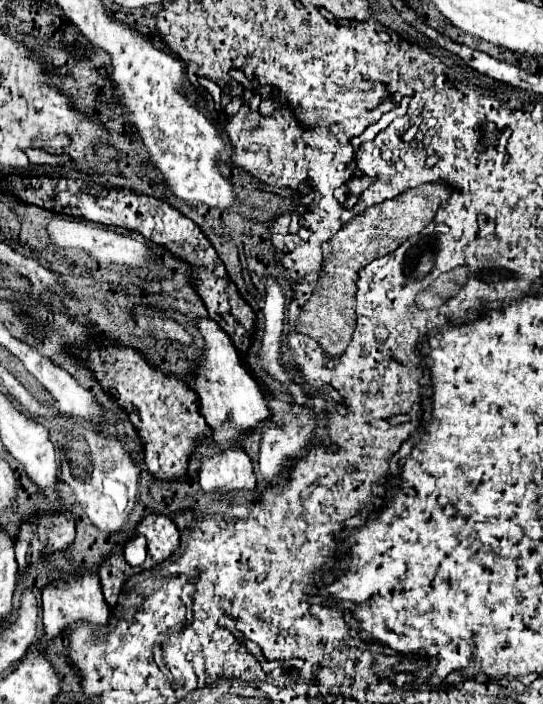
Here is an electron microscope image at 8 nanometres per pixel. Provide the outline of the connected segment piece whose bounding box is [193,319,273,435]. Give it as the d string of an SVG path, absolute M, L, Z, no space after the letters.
M201 319L199 329L207 341L205 355L199 363L197 379L193 381L193 387L201 399L201 413L207 419L211 427L231 427L239 435L245 435L253 431L255 427L271 421L271 409L267 405L267 399L261 391L261 387L255 383L255 379L247 373L247 369L241 363L241 357L229 339L229 335L211 319Z

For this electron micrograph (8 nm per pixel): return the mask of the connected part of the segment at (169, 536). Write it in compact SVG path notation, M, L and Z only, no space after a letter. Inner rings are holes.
M163 515L145 517L145 521L140 521L137 531L147 539L145 569L153 569L155 565L167 561L181 541L181 533L175 523ZM155 531L159 531L159 535L155 535Z

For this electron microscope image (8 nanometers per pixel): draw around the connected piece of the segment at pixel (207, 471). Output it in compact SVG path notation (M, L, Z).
M231 447L221 457L203 459L199 469L199 485L205 493L251 493L257 489L257 479L247 453Z

